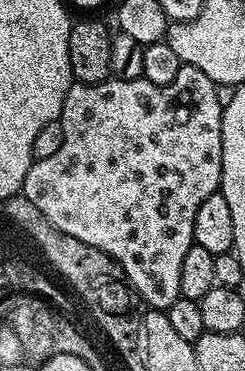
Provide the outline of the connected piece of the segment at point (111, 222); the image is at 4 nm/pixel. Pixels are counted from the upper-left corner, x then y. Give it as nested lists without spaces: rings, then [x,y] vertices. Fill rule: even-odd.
[[[183,64],[180,73],[176,75],[176,81],[172,85],[158,86],[152,84],[147,79],[137,79],[136,81],[120,81],[110,78],[102,83],[80,83],[71,84],[68,93],[64,97],[60,122],[64,141],[52,157],[35,159],[30,164],[28,173],[22,182],[21,194],[26,196],[40,213],[44,213],[52,226],[60,229],[60,233],[68,233],[68,237],[76,237],[84,241],[84,245],[92,245],[108,257],[112,257],[122,269],[122,274],[126,276],[126,282],[140,296],[150,309],[165,309],[172,306],[180,297],[177,290],[162,291],[162,286],[166,282],[177,280],[180,273],[180,265],[184,265],[184,253],[188,253],[190,247],[195,246],[194,242],[194,218],[196,209],[209,195],[215,194],[219,190],[218,182],[222,176],[222,108],[223,100],[218,100],[218,85],[211,81],[210,77],[205,76],[200,69],[195,66]]]

